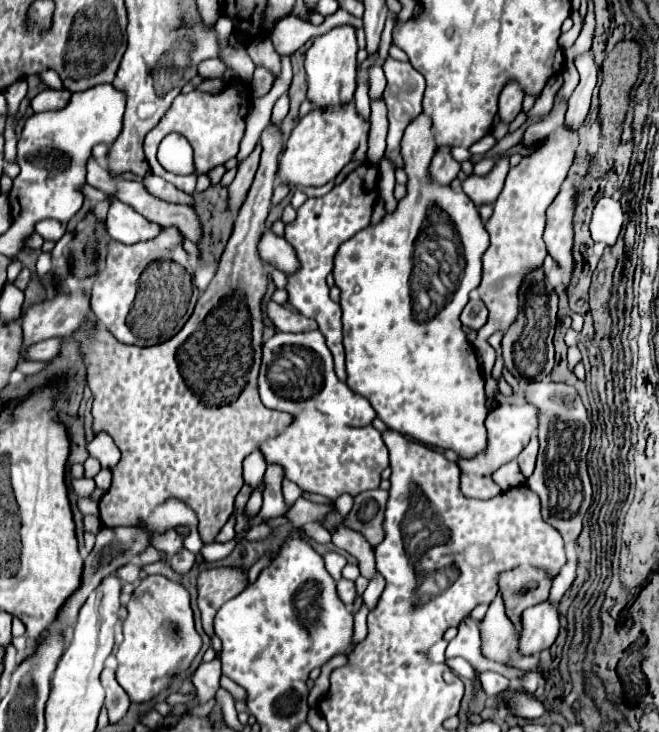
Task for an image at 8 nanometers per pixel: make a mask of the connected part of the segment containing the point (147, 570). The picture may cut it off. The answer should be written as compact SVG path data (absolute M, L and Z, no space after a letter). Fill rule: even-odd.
M155 562L155 564L141 566L141 576L149 576L149 574L163 574L163 576L167 576L169 580L177 580L177 578L179 578L179 576L171 570L169 562Z

